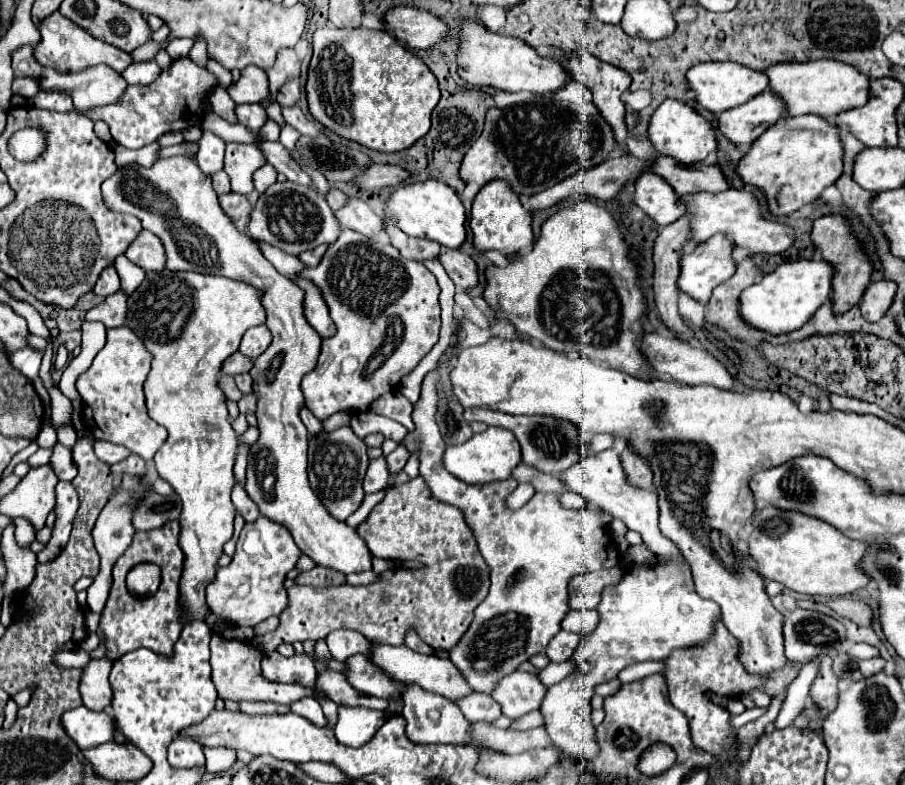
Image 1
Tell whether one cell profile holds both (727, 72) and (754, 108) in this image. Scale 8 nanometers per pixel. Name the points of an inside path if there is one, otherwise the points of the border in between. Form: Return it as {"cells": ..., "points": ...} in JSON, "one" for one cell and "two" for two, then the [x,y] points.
{"cells":"two","points":[[717,117],[723,111],[743,105],[749,99],[764,93],[769,88]]}

